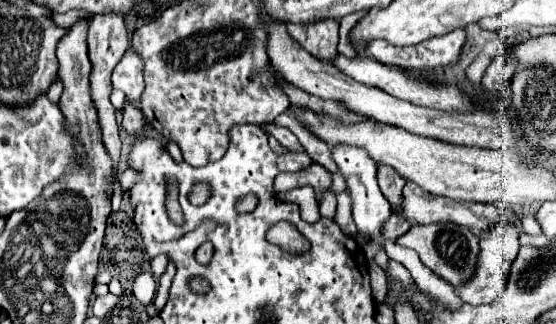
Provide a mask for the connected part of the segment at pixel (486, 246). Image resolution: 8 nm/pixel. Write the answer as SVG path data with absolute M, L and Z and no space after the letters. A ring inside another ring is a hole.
M492 226L492 234L484 234L484 238L480 238L480 254L478 254L478 262L476 262L476 274L472 276L472 280L454 288L458 298L462 298L462 302L472 304L472 306L492 304L494 300L498 300L502 290L508 284L510 266L518 254L518 248L520 248L520 244L518 244L516 226Z

